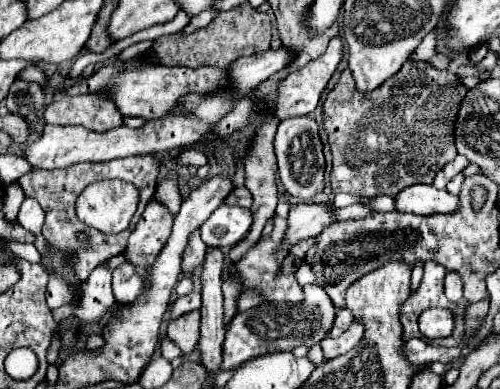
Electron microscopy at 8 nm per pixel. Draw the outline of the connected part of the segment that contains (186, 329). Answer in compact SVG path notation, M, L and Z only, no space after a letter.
M189 312L177 320L171 320L167 326L169 338L183 350L183 354L193 352L199 340L199 312Z

